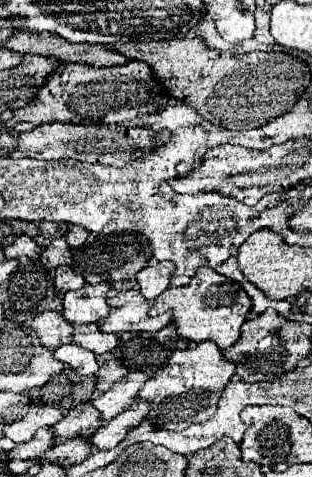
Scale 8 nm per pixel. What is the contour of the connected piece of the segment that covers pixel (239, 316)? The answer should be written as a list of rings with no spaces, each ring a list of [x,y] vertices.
[[[202,267],[196,271],[188,285],[168,287],[160,297],[156,297],[150,313],[160,315],[164,311],[172,311],[172,321],[180,337],[196,343],[214,341],[220,349],[226,349],[238,341],[250,309],[252,299],[248,297],[248,293],[244,293],[244,289],[236,281],[230,281],[228,277],[216,273],[210,267]]]

